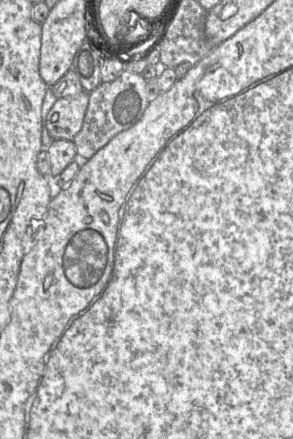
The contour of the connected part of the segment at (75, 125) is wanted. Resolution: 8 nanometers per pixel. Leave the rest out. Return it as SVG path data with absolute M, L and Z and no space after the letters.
M89 93L58 98L45 119L45 128L54 140L73 141L80 131L88 107Z

